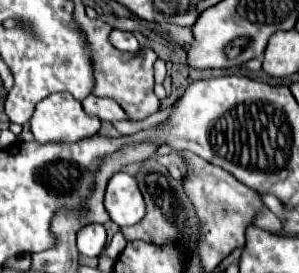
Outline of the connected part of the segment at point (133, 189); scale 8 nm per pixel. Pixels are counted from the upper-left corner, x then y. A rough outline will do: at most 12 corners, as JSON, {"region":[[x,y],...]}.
{"region":[[115,173],[105,209],[119,227],[139,223],[147,209],[137,179]]}

